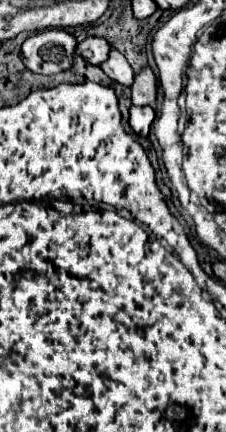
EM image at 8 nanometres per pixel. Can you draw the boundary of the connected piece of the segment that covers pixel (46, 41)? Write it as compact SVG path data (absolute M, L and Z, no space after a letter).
M43 30L29 36L21 46L21 60L35 74L59 74L73 64L77 40L65 30Z

